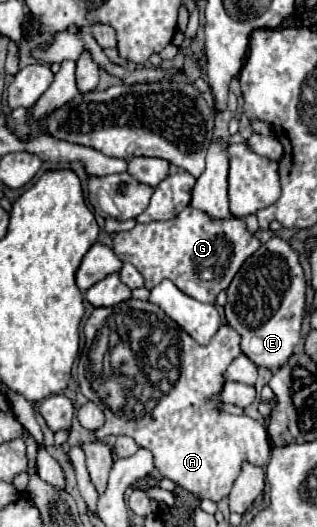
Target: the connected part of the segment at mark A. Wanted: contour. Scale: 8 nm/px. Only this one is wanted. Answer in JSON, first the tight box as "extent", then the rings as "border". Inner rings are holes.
{"extent":[79,301,271,501],"border":[[[129,301],[119,307],[135,307],[149,315],[149,355],[147,355],[147,379],[137,375],[135,387],[121,387],[121,383],[93,383],[93,375],[87,373],[87,353],[97,335],[105,325],[113,309],[95,309],[87,319],[85,349],[81,355],[79,385],[81,393],[97,403],[105,413],[105,425],[95,431],[101,441],[107,435],[129,435],[139,447],[147,447],[155,457],[155,467],[163,477],[169,477],[177,485],[185,487],[197,497],[207,497],[219,501],[229,495],[233,481],[241,471],[241,463],[249,461],[253,465],[265,465],[271,453],[271,441],[265,441],[265,427],[246,415],[229,415],[215,409],[215,399],[225,383],[225,371],[233,359],[241,355],[239,333],[229,325],[213,335],[207,347],[197,345],[175,321],[171,321],[157,305],[149,301]],[[153,329],[159,329],[153,337]]]}

